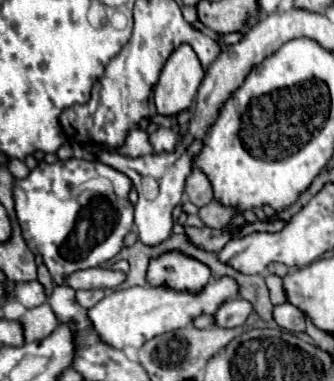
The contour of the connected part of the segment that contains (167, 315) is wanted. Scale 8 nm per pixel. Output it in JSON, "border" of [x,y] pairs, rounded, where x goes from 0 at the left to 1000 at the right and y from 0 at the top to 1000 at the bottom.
{"border":[[[635,727],[617,764],[593,774],[557,764],[515,764],[503,753],[443,753],[443,759],[383,753],[365,764],[317,769],[317,780],[263,816],[263,832],[299,890],[329,900],[335,911],[347,916],[371,916],[383,906],[425,911],[437,895],[449,895],[467,879],[569,853],[587,827],[641,822],[665,790],[707,774],[713,774],[713,748],[689,727],[665,727],[665,732]]]}

